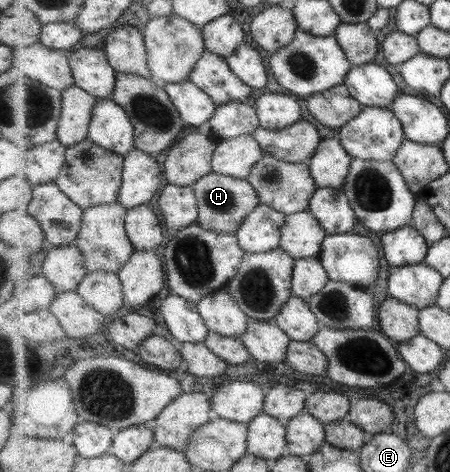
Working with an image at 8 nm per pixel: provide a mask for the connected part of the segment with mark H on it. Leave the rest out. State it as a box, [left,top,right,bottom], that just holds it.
[192,171,262,234]

